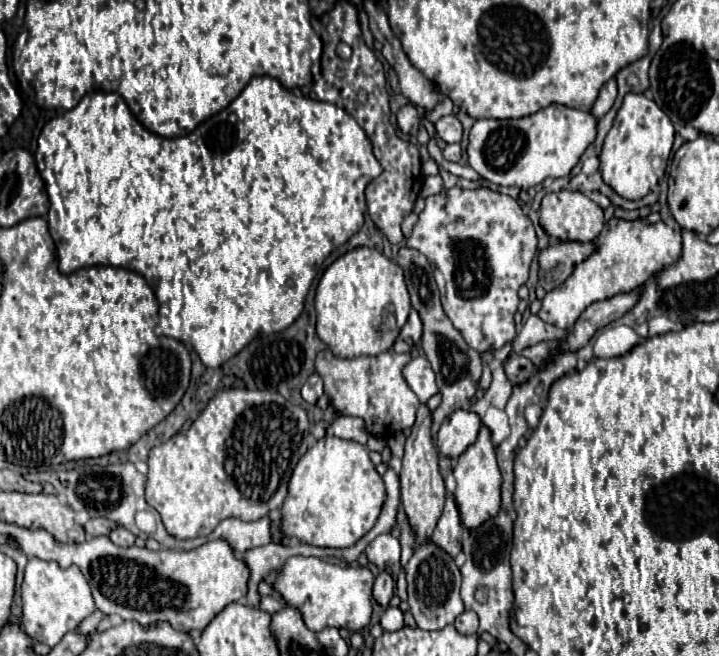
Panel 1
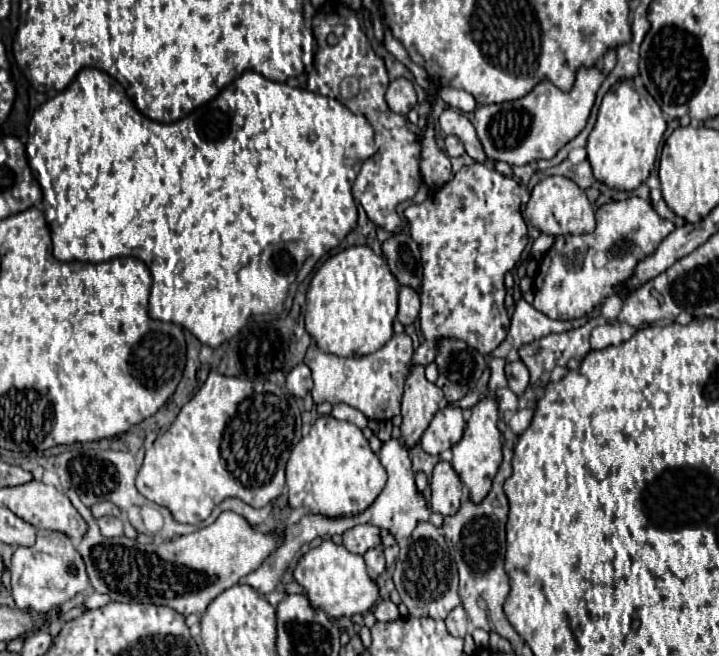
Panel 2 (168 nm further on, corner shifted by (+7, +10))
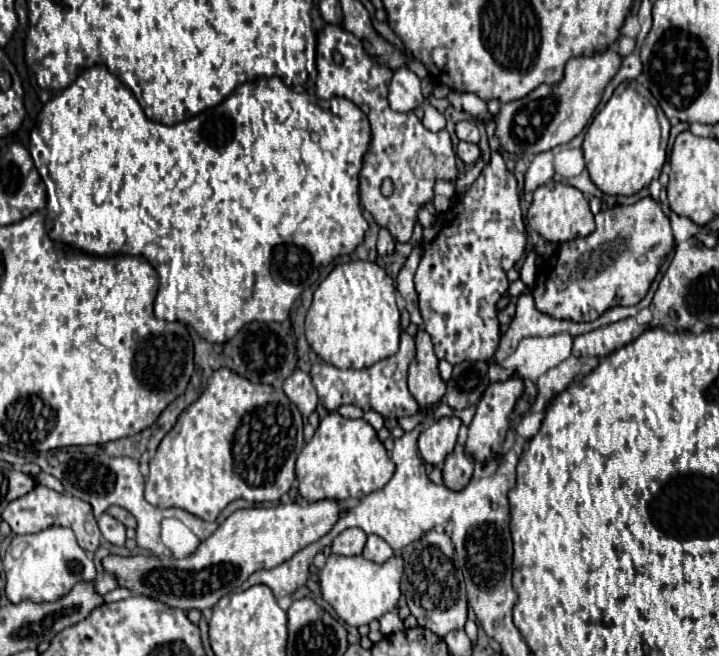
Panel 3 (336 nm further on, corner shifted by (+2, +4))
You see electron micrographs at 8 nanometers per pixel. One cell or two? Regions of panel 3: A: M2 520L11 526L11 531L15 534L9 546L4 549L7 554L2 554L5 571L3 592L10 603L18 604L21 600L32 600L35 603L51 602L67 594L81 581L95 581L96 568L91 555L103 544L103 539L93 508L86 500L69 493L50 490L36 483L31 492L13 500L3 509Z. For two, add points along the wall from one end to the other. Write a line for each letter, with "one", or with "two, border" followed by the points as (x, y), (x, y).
A: two, border (15, 535), (39, 531), (51, 524), (64, 525), (71, 529), (76, 542), (91, 554)

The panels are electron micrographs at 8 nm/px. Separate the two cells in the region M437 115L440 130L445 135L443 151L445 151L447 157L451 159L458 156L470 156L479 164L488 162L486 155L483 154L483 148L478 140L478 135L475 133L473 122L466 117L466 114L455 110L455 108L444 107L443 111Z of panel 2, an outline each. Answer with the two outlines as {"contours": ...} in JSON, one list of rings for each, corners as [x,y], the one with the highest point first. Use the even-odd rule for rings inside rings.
{"contours":[[[[444,107],[437,115],[440,130],[445,136],[454,135],[460,139],[465,148],[465,156],[470,156],[479,164],[488,162],[475,133],[473,122],[466,117],[466,114],[455,108]]],[[[454,135],[444,137],[443,151],[445,151],[447,157],[450,159],[458,156],[465,156],[465,148],[462,145],[462,142]]]]}

